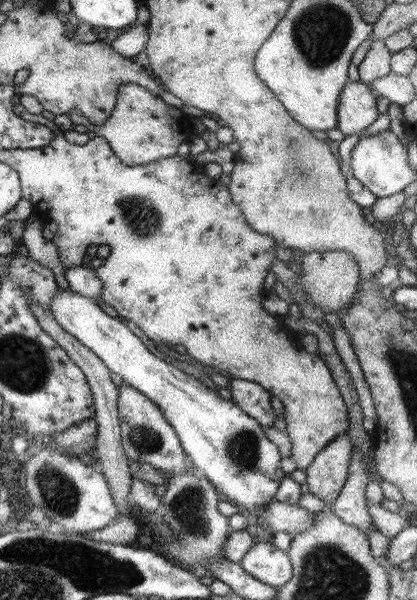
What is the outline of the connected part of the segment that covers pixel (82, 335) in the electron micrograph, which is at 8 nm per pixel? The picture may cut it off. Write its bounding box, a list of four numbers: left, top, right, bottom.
[49,287,286,515]

